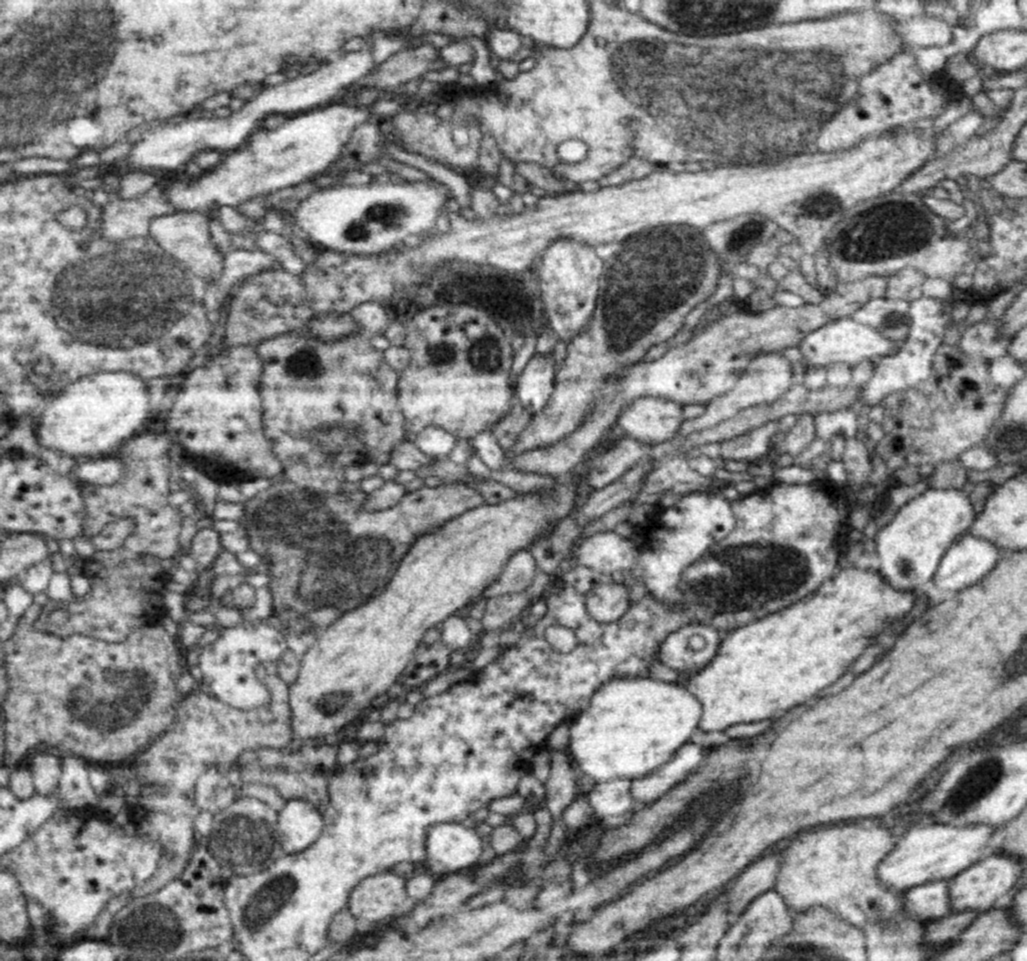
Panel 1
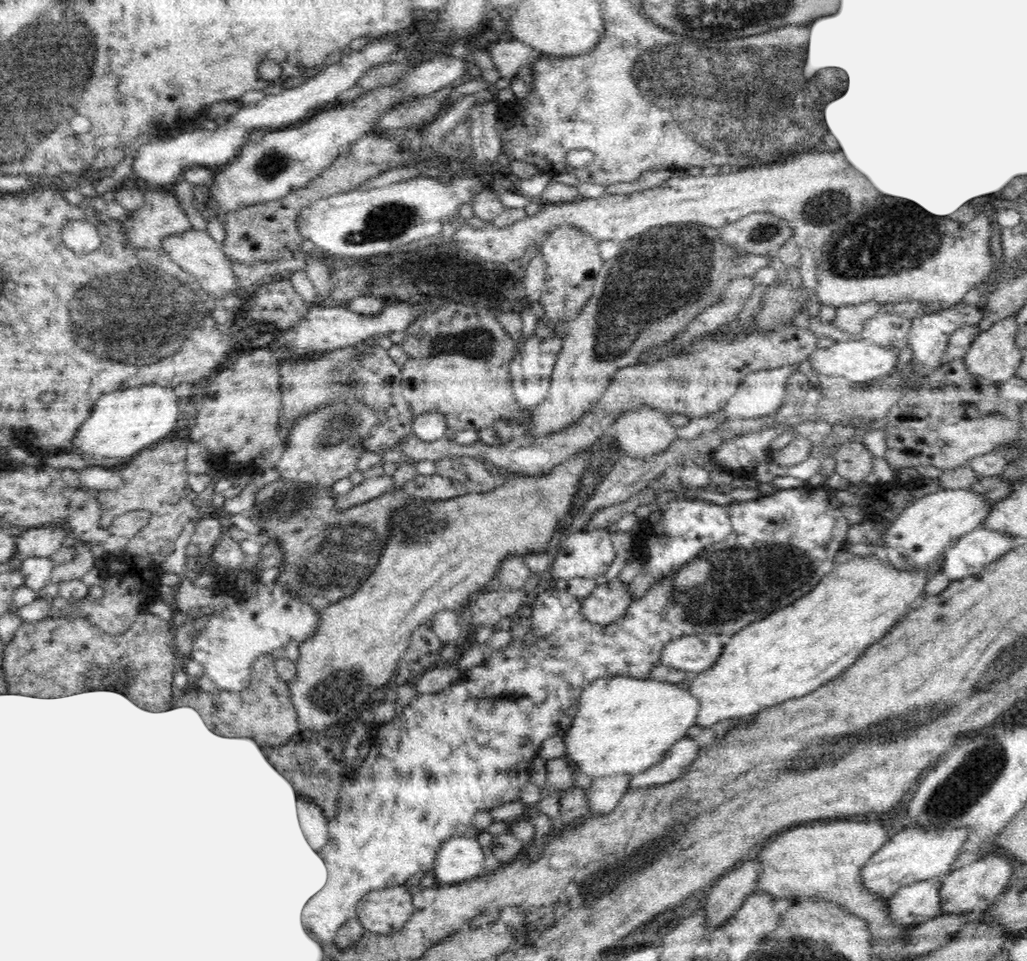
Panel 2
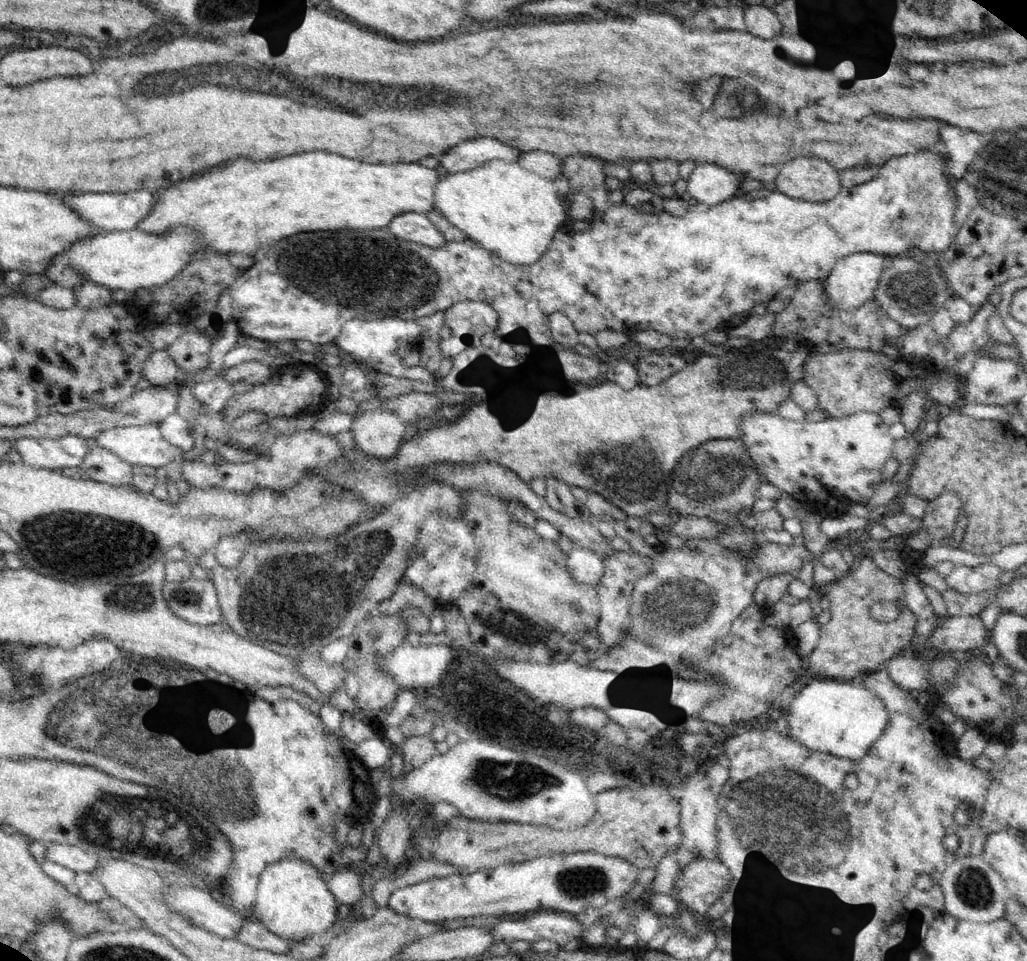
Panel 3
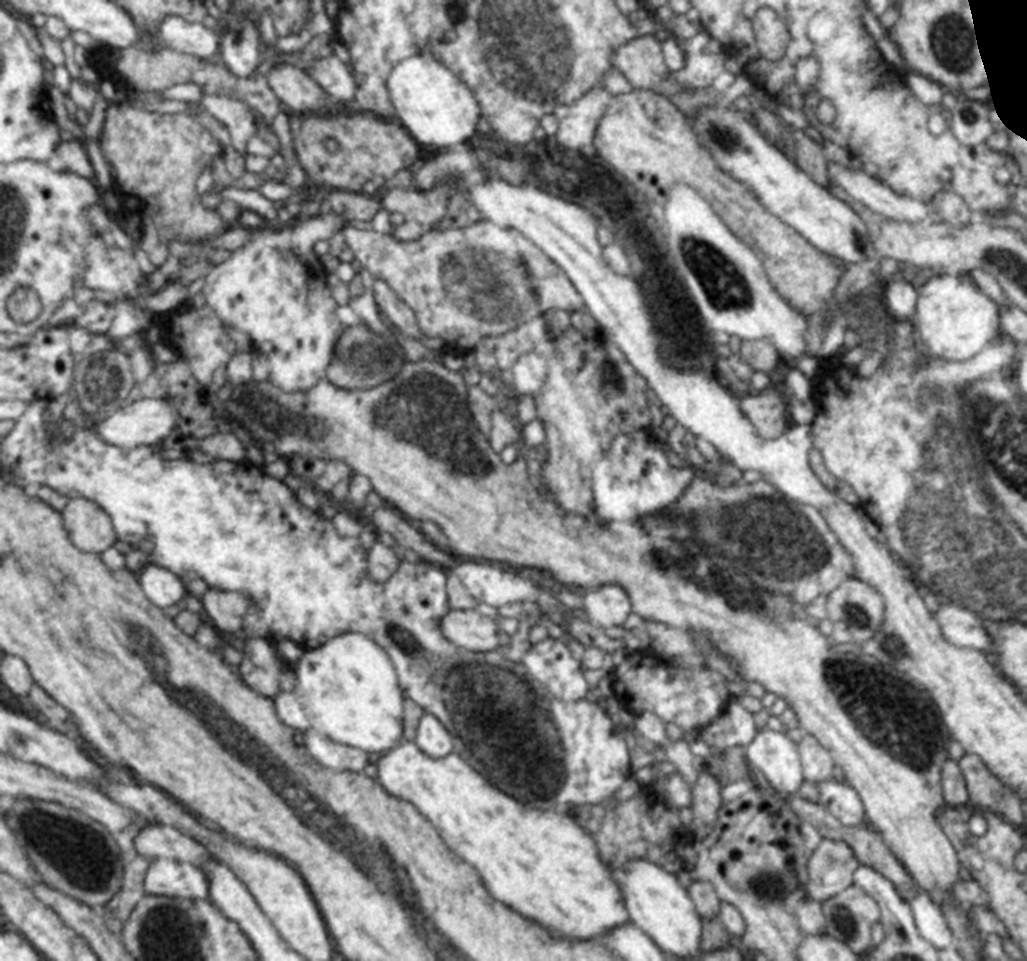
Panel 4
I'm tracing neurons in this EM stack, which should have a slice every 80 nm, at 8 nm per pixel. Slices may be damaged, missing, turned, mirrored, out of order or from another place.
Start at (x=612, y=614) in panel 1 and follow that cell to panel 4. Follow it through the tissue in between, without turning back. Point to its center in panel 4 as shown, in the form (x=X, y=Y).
(x=474, y=633)

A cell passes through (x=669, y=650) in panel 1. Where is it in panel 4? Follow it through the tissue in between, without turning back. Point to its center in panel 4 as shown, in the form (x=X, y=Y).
(x=434, y=740)

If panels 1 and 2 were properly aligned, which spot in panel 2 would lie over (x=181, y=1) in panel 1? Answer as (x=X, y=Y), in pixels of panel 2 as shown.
(x=165, y=14)

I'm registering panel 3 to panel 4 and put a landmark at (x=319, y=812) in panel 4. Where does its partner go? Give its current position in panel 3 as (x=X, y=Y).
(x=432, y=102)

